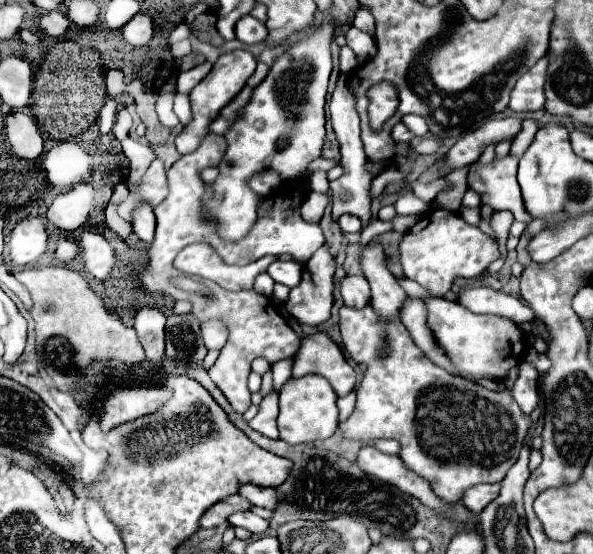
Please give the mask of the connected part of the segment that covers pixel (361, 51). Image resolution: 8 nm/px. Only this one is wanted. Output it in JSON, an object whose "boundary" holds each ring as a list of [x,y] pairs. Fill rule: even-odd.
{"boundary":[[[350,25],[350,29],[346,31],[346,43],[356,53],[356,57],[360,57],[364,61],[368,61],[368,59],[372,59],[376,55],[374,39],[368,33],[356,29],[354,25]]]}

